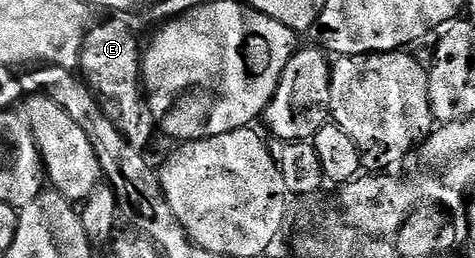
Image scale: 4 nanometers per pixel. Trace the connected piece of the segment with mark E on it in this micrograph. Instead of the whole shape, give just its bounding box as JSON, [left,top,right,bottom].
[79,18,157,150]

